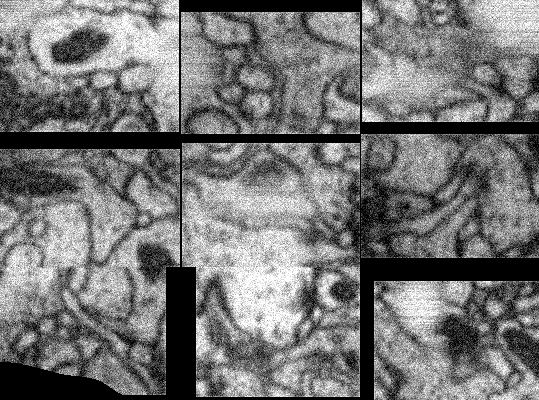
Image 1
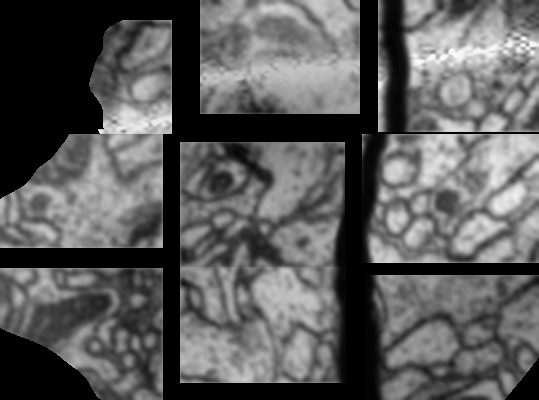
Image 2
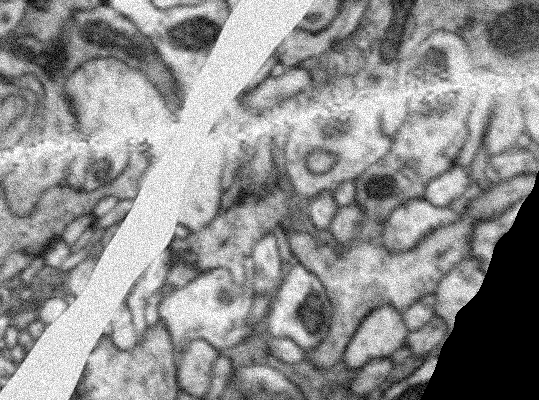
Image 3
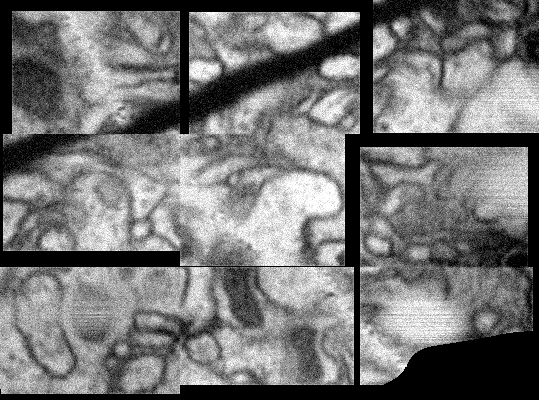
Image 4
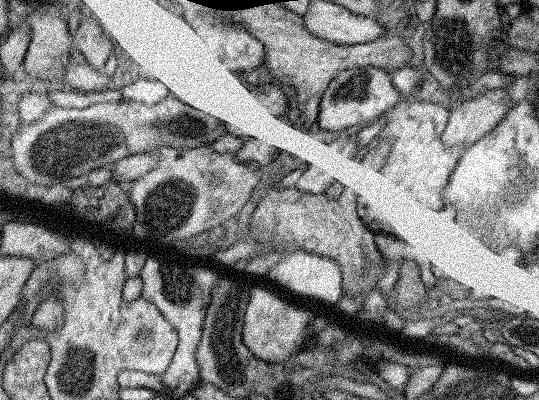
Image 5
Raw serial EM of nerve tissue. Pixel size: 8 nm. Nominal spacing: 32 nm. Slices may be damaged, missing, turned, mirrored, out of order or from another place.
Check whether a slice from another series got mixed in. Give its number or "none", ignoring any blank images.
none

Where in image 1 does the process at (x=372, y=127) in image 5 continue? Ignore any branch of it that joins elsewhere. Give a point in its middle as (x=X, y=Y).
(x=397, y=108)

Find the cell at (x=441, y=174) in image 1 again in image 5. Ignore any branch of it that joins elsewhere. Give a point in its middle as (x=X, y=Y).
(x=416, y=175)

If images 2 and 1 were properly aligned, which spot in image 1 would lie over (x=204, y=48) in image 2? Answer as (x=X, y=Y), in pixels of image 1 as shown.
(x=265, y=371)

